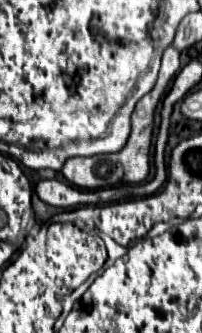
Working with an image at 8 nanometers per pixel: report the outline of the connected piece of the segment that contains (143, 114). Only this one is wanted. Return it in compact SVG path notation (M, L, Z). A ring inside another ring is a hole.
M168 47L164 51L156 87L148 95L144 95L144 99L140 99L140 103L136 105L136 111L132 113L132 135L122 151L104 153L104 155L96 155L96 157L72 157L64 163L62 175L72 185L78 185L82 189L102 189L102 187L114 187L118 183L130 183L130 185L142 183L148 177L148 173L150 173L150 143L152 143L152 131L154 131L154 111L156 111L156 105L160 103L168 83L180 69L178 57L180 57L180 53L174 47Z

